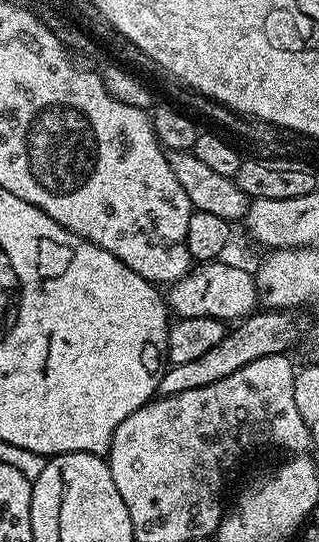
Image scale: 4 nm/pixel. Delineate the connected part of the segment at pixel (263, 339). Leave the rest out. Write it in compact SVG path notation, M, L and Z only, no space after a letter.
M260 309L247 319L239 320L233 326L236 328L233 331L231 328L222 341L218 341L218 345L214 345L214 349L208 350L202 357L171 364L161 374L159 394L177 395L186 393L186 389L202 389L202 385L210 385L214 381L222 381L222 377L230 377L230 373L238 373L238 369L242 369L242 365L250 365L250 361L291 352L291 347L300 339L300 323L294 316L292 311Z

